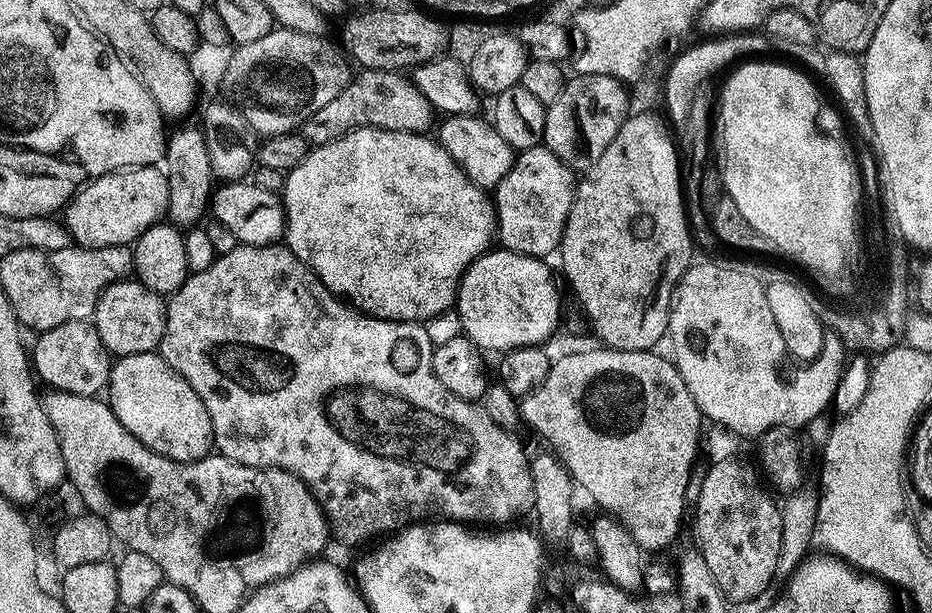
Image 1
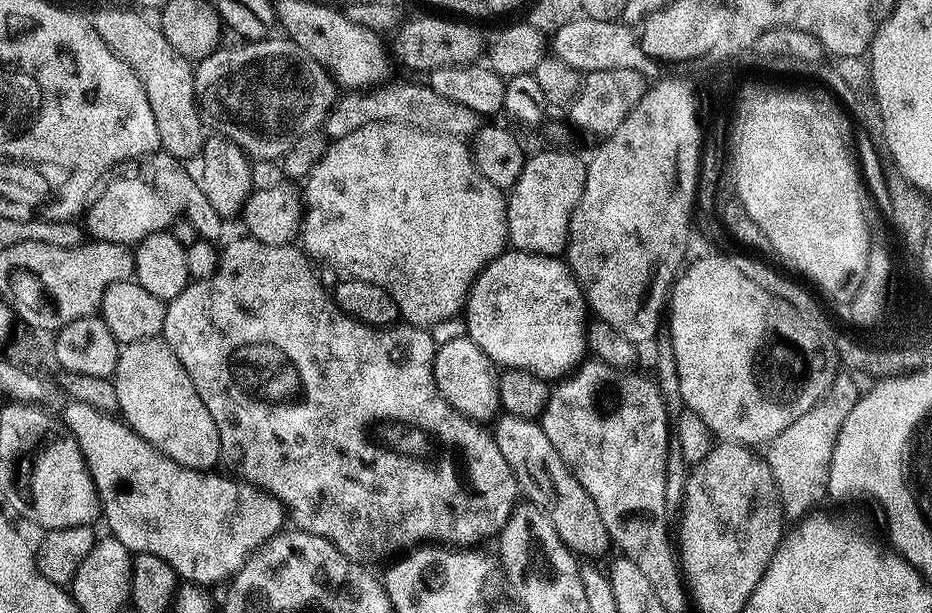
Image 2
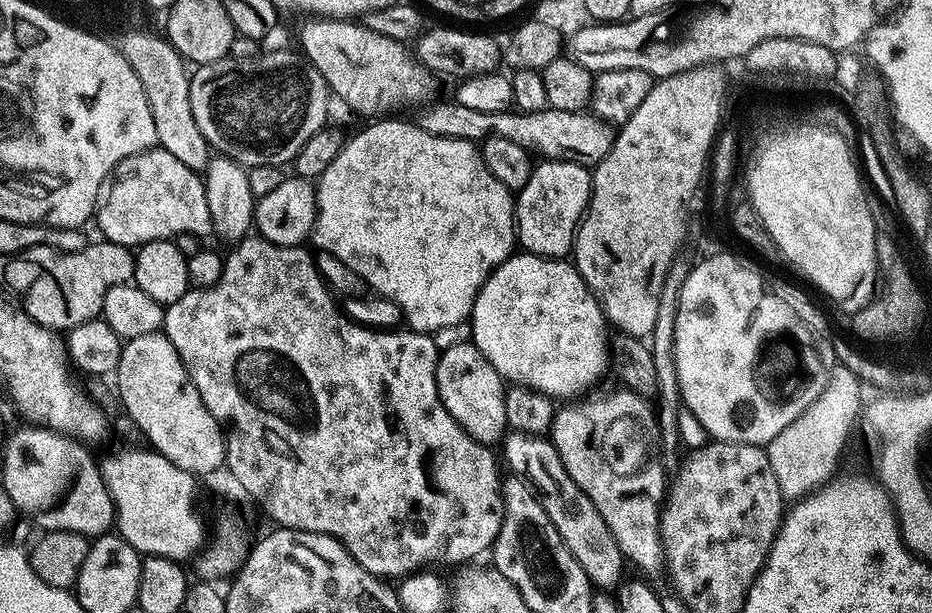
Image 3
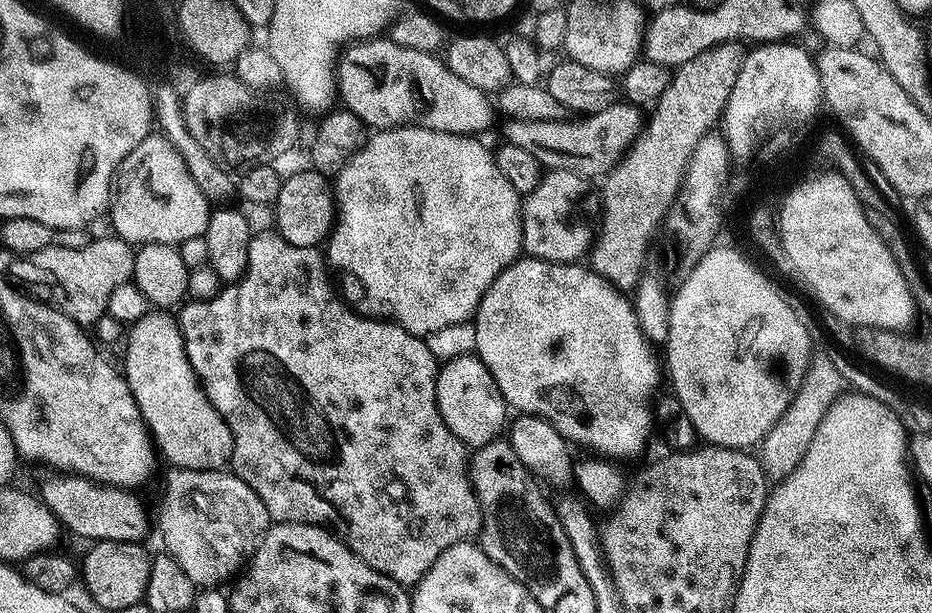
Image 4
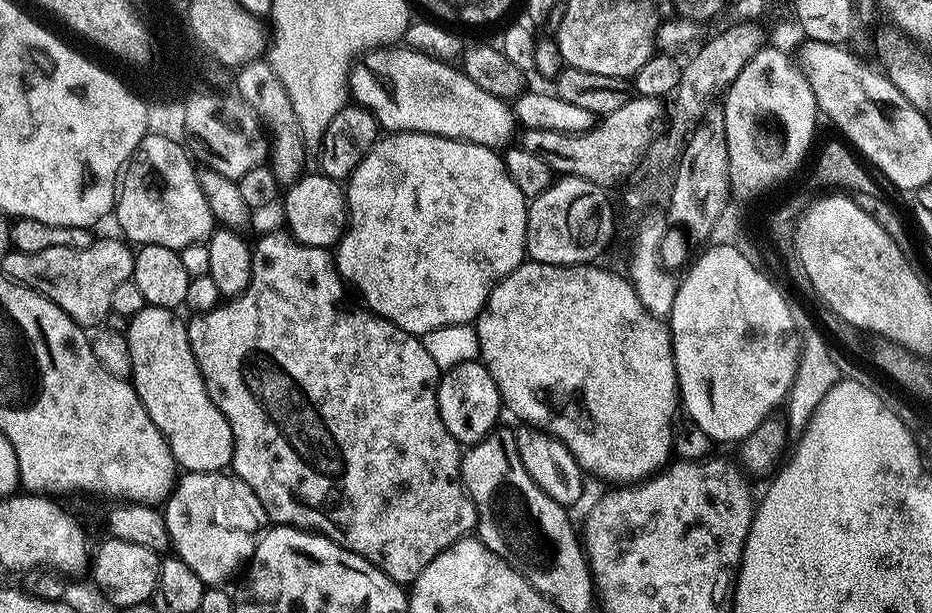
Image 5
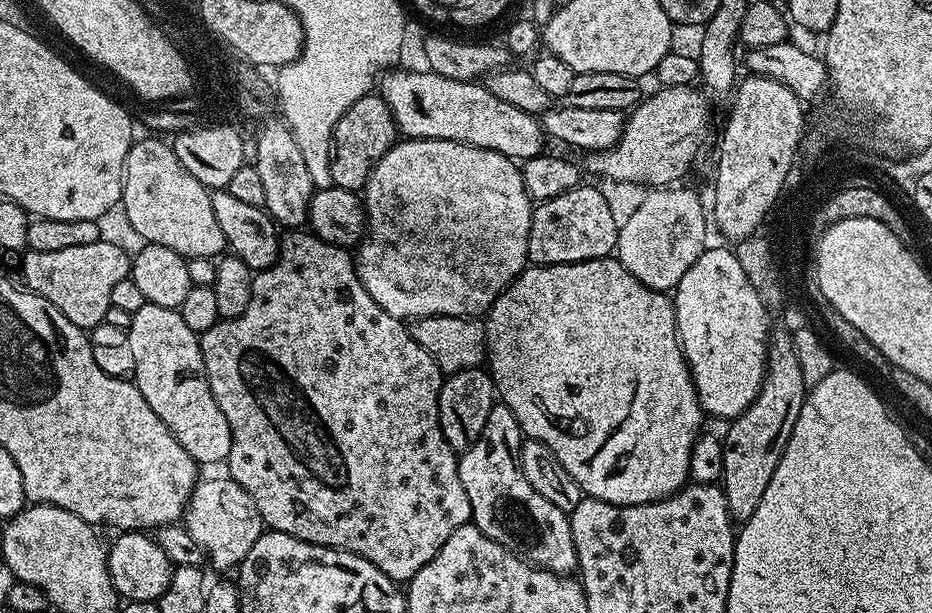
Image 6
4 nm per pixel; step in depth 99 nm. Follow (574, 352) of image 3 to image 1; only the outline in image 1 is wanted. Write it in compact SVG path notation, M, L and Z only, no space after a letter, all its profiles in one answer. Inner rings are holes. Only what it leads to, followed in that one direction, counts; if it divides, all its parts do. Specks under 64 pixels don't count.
M489 250L468 267L460 279L460 289L456 295L455 312L462 318L463 335L467 336L477 348L503 354L514 348L534 348L547 345L547 340L561 327L562 303L560 288L539 256L523 256L507 250Z

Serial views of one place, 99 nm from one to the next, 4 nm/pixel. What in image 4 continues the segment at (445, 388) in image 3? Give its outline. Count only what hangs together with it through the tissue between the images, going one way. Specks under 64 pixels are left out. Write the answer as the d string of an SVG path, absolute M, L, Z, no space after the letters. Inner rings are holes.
M475 354L459 356L439 365L436 374L436 401L446 426L450 426L453 434L472 450L497 439L510 420L510 409L504 401L504 395L498 390L498 382L494 382L488 367Z

